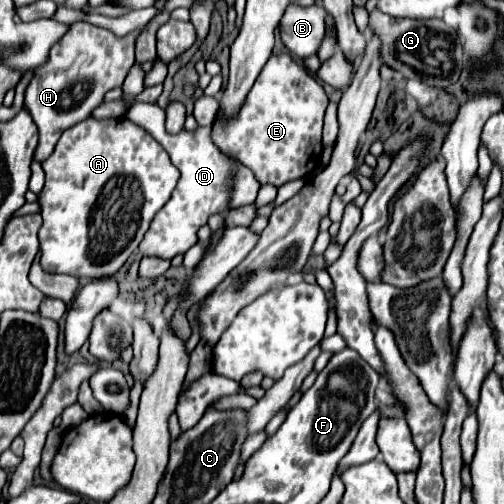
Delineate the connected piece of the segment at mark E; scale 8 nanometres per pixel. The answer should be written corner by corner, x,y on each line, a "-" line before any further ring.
289,54
271,56
257,76
247,100
231,118
219,116
213,124
211,138
229,158
251,168
261,184
275,188
309,176
321,156
321,128
329,104
321,84
309,76
305,66

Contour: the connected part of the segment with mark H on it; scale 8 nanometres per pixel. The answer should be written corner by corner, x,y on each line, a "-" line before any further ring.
75,22
53,44
47,62
35,68
33,78
25,88
25,106
39,128
35,160
47,160
61,134
89,118
89,114
103,102
103,96
111,88
123,84
129,68
135,64
135,42
139,34
141,30
135,30
127,36
115,36
111,30

